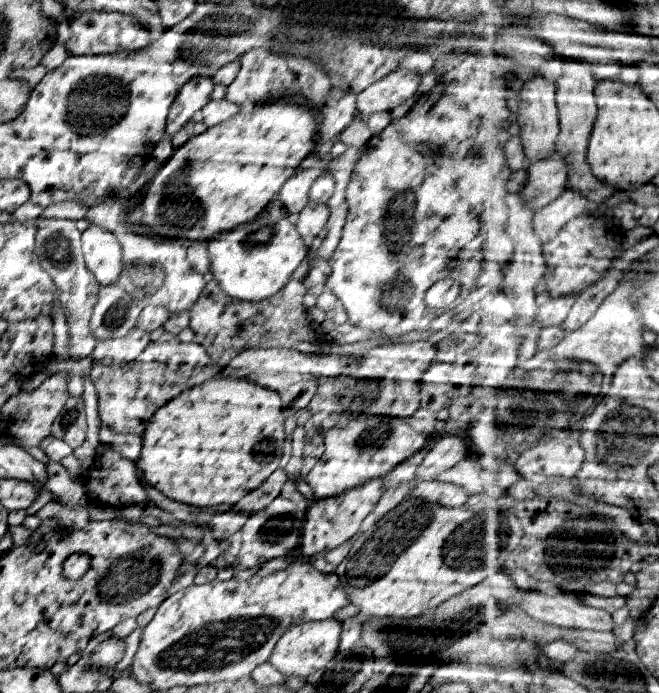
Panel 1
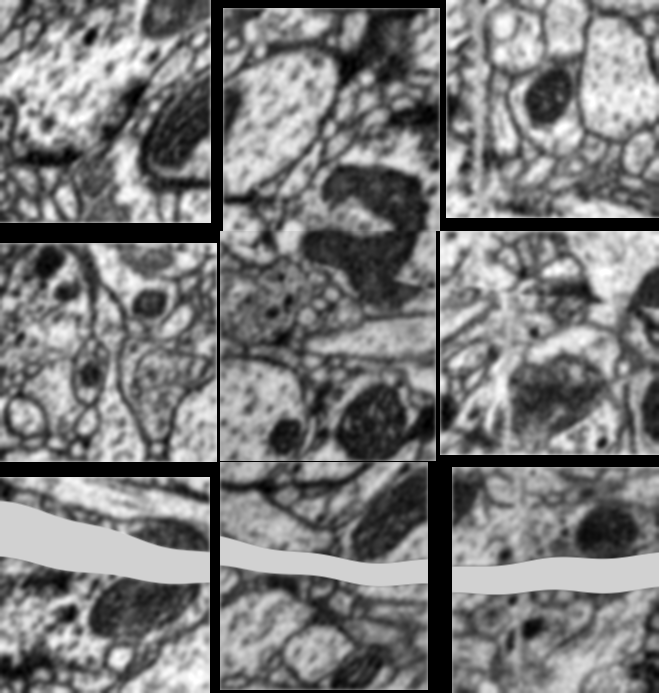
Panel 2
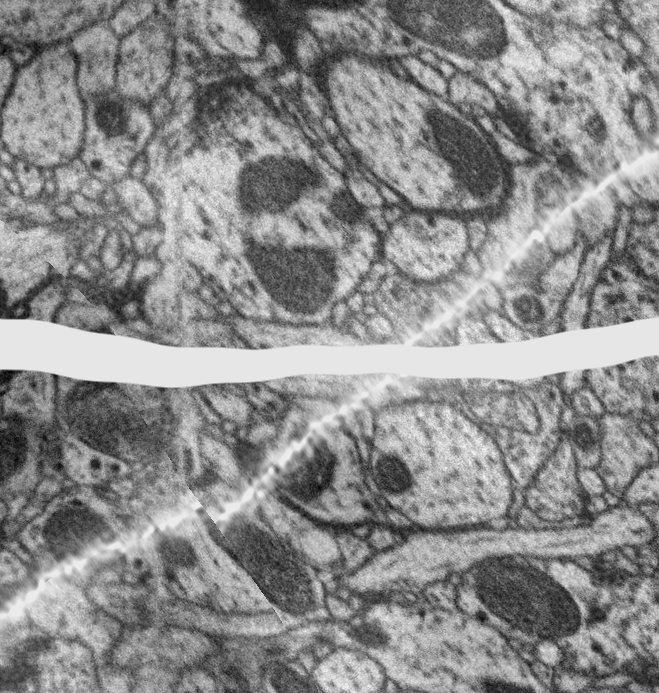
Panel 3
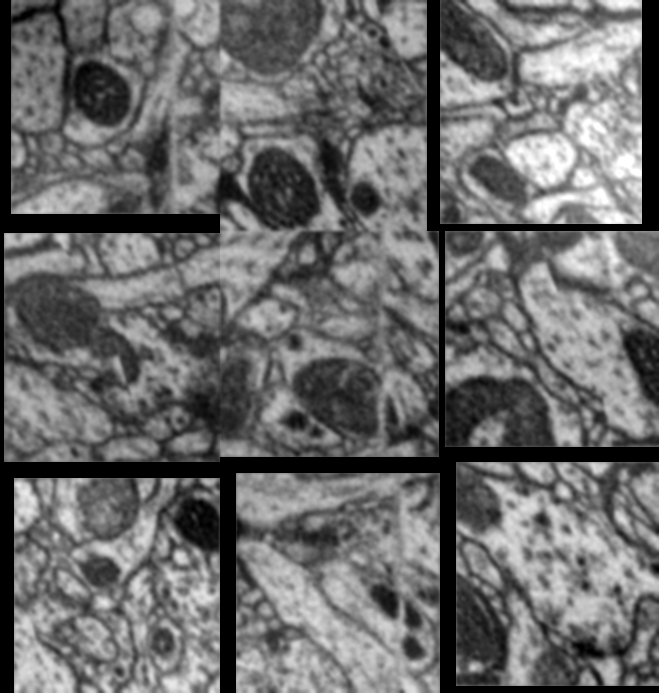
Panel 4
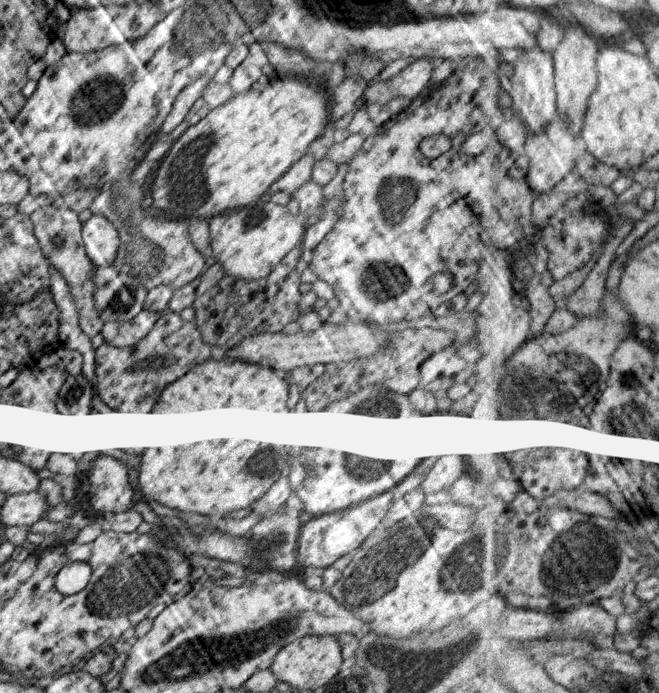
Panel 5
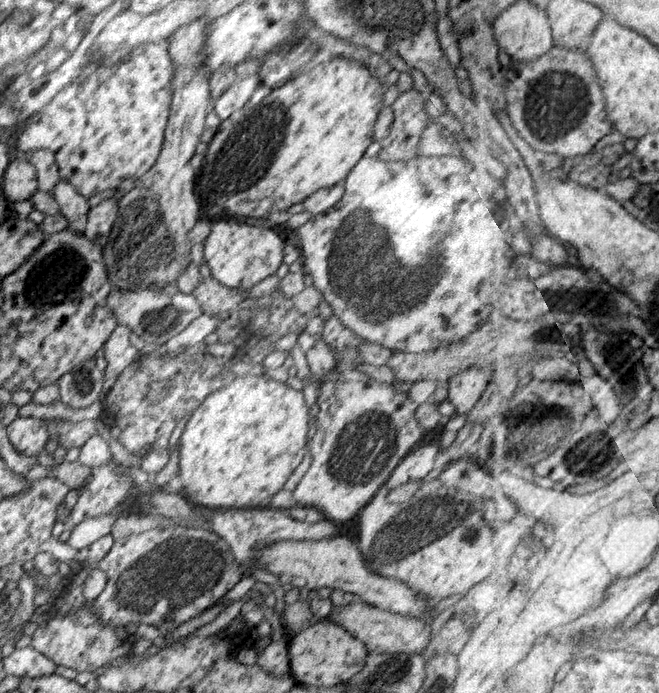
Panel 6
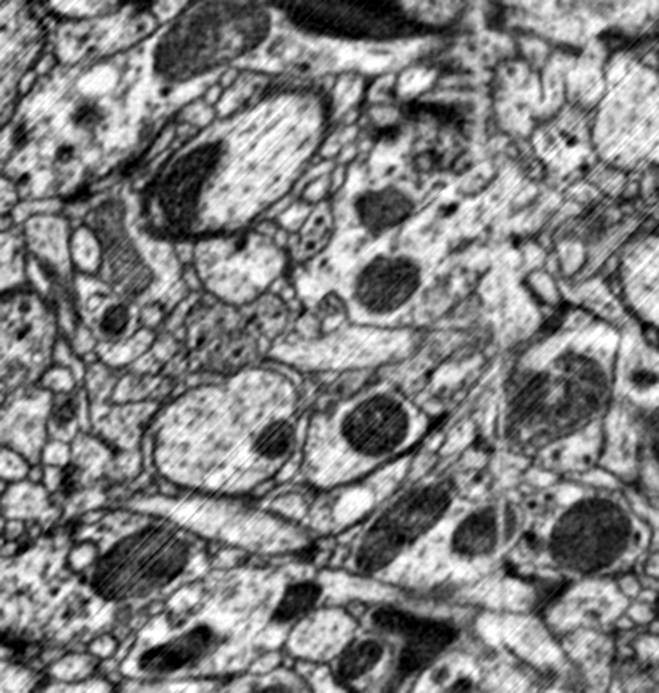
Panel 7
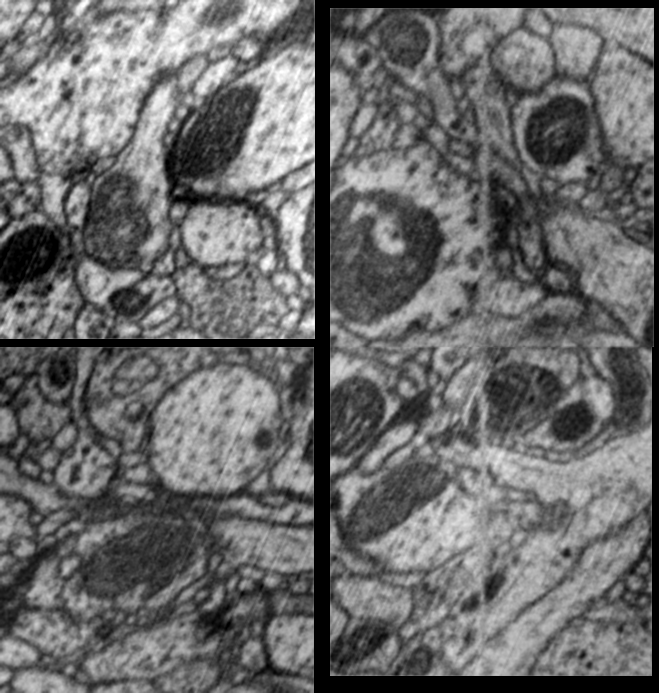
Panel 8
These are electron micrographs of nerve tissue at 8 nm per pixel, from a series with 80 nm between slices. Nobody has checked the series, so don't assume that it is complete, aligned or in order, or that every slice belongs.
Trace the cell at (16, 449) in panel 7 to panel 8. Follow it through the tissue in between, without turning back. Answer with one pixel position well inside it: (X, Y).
(40, 421)

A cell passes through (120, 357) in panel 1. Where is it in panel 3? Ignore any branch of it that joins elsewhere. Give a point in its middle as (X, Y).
(505, 330)

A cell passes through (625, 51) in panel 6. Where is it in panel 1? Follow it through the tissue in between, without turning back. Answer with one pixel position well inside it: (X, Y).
(633, 141)

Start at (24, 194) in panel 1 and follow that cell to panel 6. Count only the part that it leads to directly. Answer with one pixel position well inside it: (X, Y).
(19, 184)

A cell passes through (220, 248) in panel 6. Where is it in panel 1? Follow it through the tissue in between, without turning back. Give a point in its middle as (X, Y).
(251, 263)

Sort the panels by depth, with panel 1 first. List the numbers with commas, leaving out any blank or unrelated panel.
1, 5, 7, 3, 2, 4, 8, 6

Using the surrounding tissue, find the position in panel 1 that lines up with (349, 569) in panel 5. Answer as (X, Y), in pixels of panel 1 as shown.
(351, 548)

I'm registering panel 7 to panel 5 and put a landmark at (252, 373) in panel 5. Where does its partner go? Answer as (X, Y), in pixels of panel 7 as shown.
(262, 379)

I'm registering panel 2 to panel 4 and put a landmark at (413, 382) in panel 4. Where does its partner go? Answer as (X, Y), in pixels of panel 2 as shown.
(476, 384)

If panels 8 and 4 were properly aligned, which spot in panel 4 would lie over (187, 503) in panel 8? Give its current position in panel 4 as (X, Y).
(14, 259)

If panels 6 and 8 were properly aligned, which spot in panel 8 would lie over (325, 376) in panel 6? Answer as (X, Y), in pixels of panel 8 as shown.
(300, 360)

